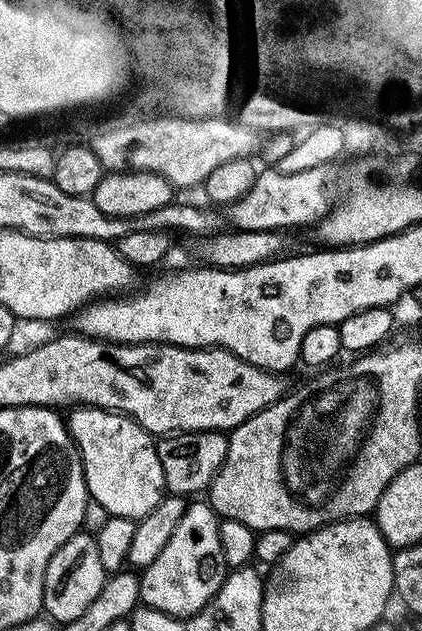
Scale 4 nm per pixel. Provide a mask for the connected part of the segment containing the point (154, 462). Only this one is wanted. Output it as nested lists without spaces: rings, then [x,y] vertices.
[[[75,406],[70,409],[71,417],[66,417],[65,423],[75,445],[79,447],[79,457],[83,463],[83,473],[87,483],[87,495],[92,500],[105,506],[108,516],[124,516],[136,522],[165,495],[163,475],[161,474],[161,458],[157,458],[156,441],[151,433],[146,432],[136,422],[124,416],[122,412],[107,412],[104,408],[88,408]]]

